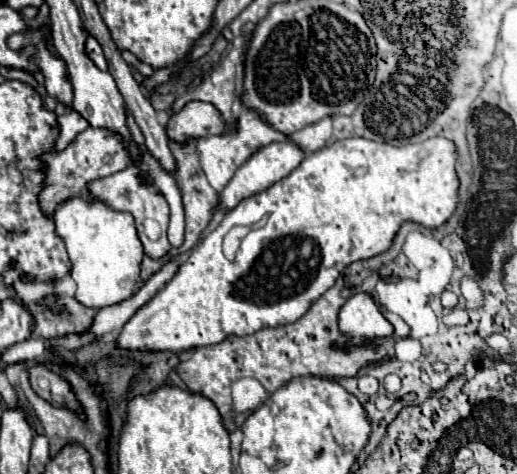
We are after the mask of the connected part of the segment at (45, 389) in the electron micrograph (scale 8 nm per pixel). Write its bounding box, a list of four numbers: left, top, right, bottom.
[28,363,76,409]

